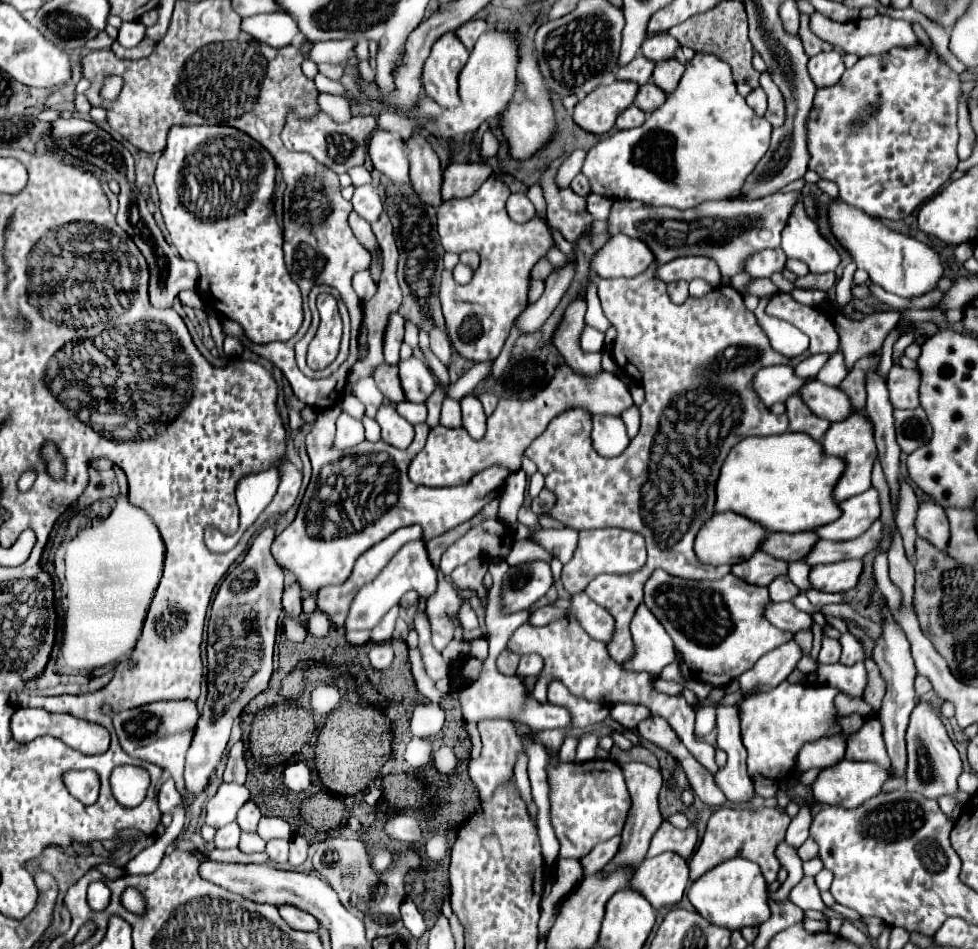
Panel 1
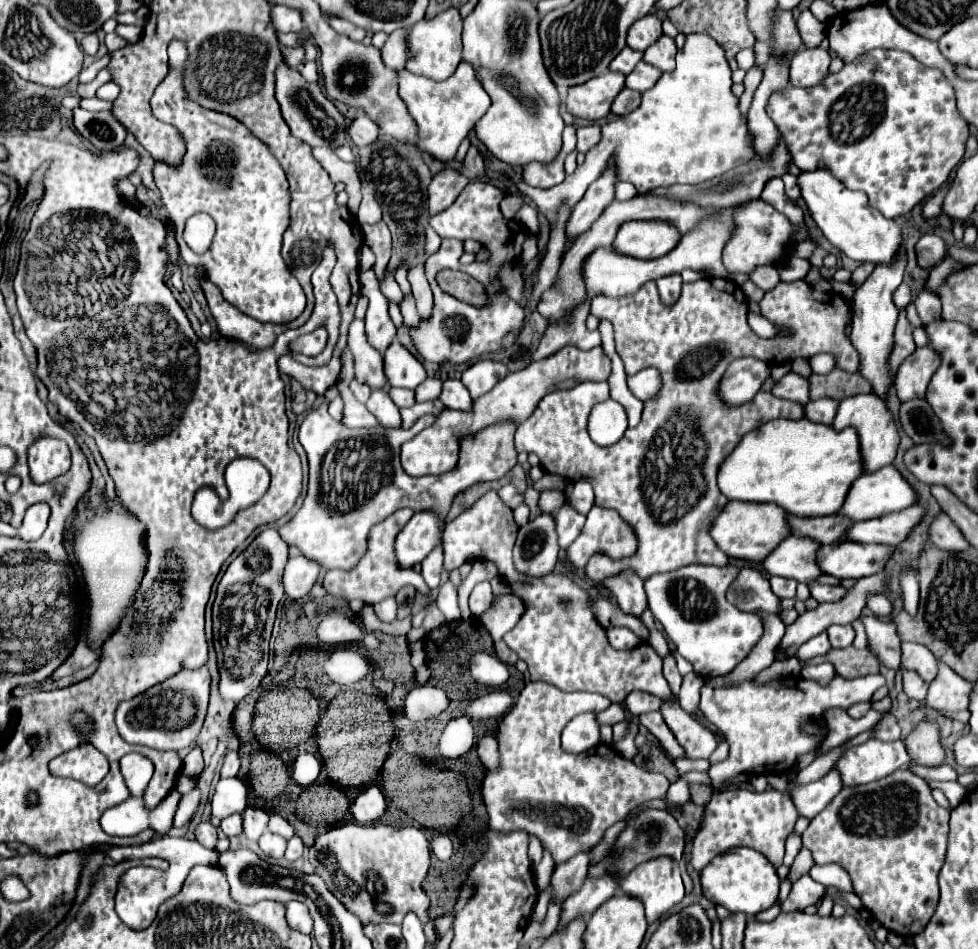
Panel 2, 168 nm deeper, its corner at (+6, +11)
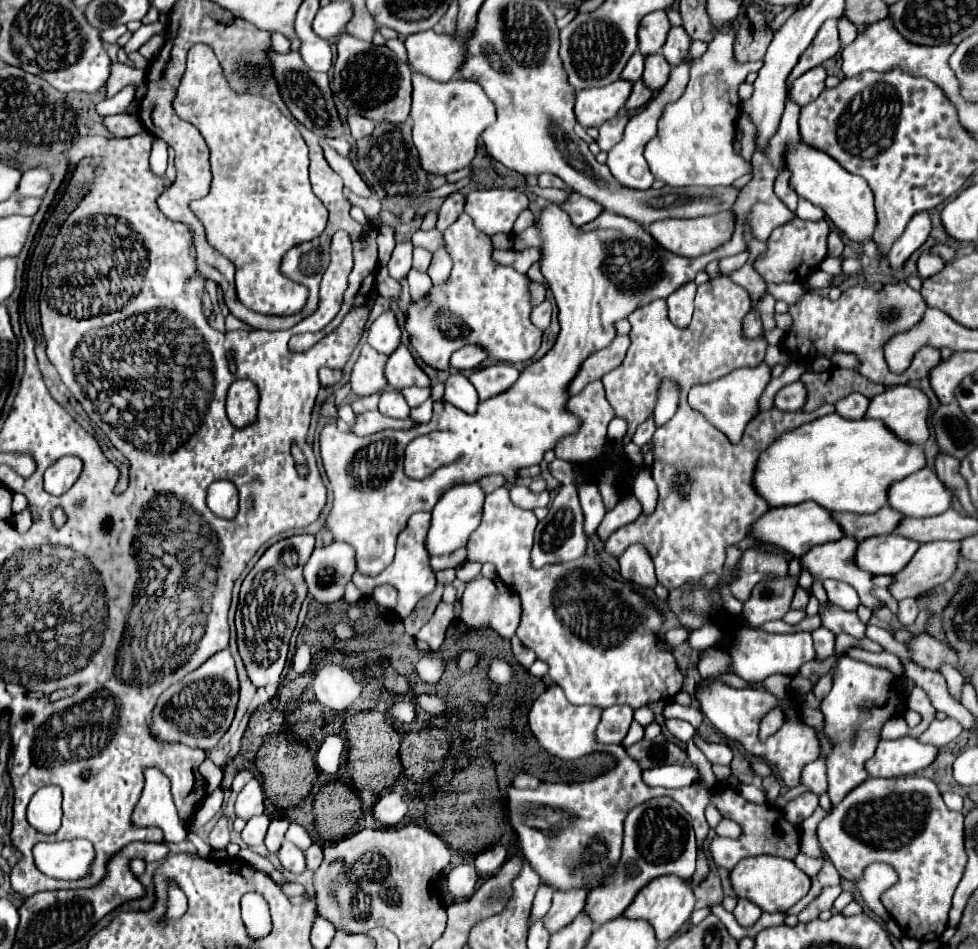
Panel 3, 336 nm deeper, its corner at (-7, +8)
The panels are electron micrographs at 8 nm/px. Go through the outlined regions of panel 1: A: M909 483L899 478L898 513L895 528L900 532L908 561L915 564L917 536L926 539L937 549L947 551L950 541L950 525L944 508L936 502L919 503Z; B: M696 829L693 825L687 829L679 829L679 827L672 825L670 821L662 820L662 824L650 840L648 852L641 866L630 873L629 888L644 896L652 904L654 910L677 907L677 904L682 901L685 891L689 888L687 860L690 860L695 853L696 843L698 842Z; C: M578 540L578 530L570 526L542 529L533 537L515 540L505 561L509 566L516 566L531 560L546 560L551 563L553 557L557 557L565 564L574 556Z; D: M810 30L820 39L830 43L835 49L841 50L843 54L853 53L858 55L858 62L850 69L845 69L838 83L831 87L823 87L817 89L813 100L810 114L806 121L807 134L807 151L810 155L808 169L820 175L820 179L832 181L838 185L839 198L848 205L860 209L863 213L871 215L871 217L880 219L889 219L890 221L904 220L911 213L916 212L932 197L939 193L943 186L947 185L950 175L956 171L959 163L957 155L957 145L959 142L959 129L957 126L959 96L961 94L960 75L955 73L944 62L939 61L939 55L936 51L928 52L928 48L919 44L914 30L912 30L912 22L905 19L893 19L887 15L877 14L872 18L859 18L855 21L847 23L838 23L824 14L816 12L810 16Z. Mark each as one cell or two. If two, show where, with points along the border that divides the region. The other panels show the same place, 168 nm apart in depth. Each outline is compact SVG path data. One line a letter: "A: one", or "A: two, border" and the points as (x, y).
A: two, border (919, 504), (914, 519), (917, 535)
B: two, border (645, 858), (670, 851), (679, 854), (686, 860)
C: two, border (532, 537), (542, 546), (553, 556)
D: two, border (919, 44), (911, 47), (894, 47), (879, 55), (867, 55), (859, 58)

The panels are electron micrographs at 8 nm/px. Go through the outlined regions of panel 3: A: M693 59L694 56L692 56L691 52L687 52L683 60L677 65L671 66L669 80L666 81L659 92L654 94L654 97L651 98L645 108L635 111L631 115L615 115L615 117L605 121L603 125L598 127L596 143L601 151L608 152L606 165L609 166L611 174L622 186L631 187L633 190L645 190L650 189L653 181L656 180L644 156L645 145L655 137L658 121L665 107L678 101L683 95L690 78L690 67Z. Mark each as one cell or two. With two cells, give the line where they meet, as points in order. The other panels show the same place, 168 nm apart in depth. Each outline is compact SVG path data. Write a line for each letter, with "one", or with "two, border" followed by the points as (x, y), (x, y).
A: two, border (630, 115), (621, 138), (608, 152)

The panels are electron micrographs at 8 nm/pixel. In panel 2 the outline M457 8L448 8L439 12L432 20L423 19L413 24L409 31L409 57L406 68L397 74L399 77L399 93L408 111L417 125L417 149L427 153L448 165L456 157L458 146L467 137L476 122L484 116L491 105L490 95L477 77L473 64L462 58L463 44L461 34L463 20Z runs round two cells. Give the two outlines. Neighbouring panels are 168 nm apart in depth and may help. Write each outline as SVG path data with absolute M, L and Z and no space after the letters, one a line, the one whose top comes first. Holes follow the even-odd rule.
M448 8L439 12L432 20L423 19L413 24L409 31L409 57L406 70L412 74L425 76L433 82L446 81L456 71L462 61L463 44L461 34L463 20L457 8Z
M462 59L446 81L433 82L425 76L401 71L399 93L417 125L417 149L448 165L456 157L458 146L491 105L490 95L477 77L473 64Z

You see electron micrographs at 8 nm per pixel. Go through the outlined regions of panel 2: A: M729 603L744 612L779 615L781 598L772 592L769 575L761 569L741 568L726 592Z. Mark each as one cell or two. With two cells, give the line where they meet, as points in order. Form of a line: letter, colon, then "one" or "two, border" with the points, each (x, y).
A: one

